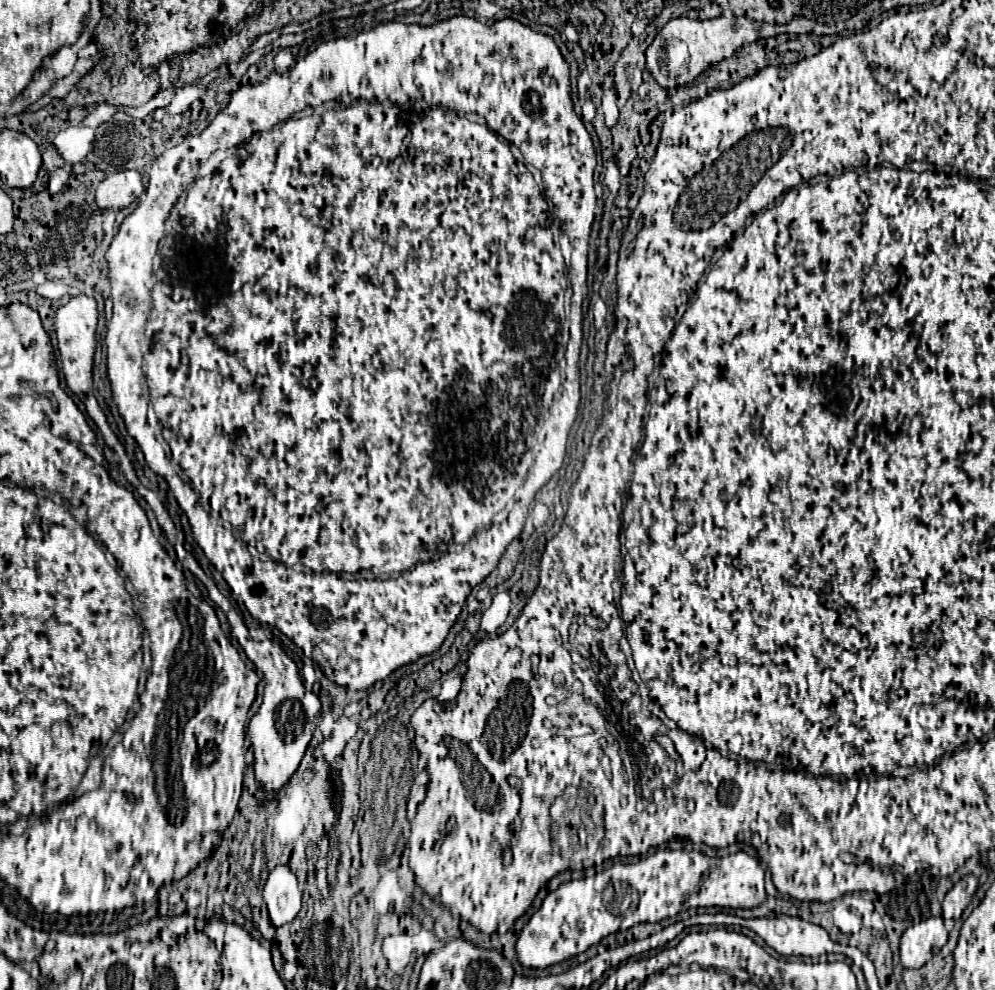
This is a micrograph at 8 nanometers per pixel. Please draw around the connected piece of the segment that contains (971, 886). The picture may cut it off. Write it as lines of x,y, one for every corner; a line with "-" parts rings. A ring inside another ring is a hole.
966,874
960,882
956,882
948,890
946,898
942,900
942,912
944,912
942,918
948,924
952,924
954,920
958,920
962,916
964,908
970,904
970,900
972,900
972,896
974,896
976,890
978,890
978,878
974,874

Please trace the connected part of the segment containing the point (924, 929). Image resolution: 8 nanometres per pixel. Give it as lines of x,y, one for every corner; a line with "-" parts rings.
928,918
910,926
900,938
900,964
904,968
922,968
946,940
948,930
942,918

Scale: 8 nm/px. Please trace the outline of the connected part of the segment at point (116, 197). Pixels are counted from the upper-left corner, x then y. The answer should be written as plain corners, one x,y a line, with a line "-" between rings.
136,170
116,172
100,182
96,190
96,204
98,208
112,208
112,210
128,208
140,198
142,192
144,186

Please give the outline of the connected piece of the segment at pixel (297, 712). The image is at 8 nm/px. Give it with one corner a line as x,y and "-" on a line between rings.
195,558
191,559
192,574
200,580
208,591
208,596
220,608
224,610
228,622
232,622
232,634
236,636
236,640
240,642
240,646
244,648
248,660
254,662
254,666
264,674
264,702
260,706
260,710
254,714
254,718
248,724
248,734
250,734
250,742
252,742
252,750
254,750
254,776
256,782
260,784
262,792
268,794
276,794
296,772
310,740
314,734
314,728
318,724
318,714
320,714
320,700
316,696
312,696
312,708
304,706
304,698
306,698
306,690
302,684
302,678
298,674
296,664
286,656
286,652
274,644
272,640
264,640
264,642
254,642
250,638
250,632
244,623
243,618
238,616
238,612
234,610
230,601
222,595
217,588
212,577
207,576

